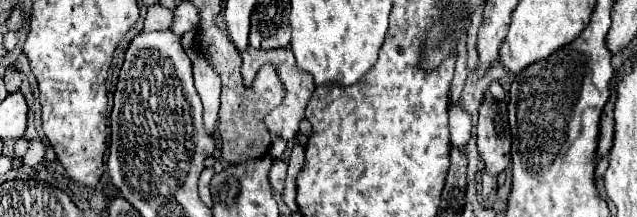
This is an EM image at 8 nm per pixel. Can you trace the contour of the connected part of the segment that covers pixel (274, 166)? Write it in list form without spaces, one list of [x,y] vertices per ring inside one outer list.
[[[273,161],[271,163],[271,169],[269,169],[269,179],[271,179],[271,187],[273,187],[275,193],[281,193],[283,191],[285,175],[287,175],[287,163]]]

